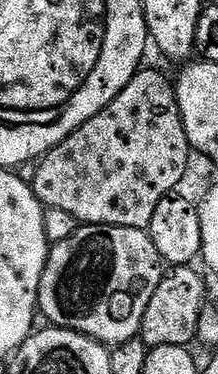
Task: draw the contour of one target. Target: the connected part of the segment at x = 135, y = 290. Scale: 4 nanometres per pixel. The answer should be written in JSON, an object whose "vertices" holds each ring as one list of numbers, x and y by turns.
{"vertices":[[86,224,78,229,70,240,56,241,50,247,37,299,40,315,46,316,52,327,70,328,106,346,136,341,143,314,147,314,147,302,151,302,151,294,155,294,163,275,163,261,155,242,143,228]]}

